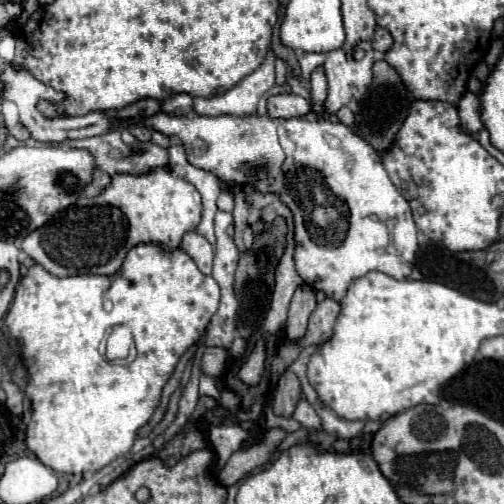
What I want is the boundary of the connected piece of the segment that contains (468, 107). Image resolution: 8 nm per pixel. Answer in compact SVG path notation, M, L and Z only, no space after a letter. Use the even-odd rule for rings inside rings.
M464 94L458 104L458 112L460 112L460 126L464 128L464 132L476 136L484 128L480 118L480 98L476 94Z

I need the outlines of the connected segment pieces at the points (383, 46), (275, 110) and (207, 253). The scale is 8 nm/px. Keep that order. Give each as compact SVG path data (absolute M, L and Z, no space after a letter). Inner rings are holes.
M376 28L374 38L372 38L372 48L378 50L378 52L386 52L390 46L392 46L392 36L390 36L390 32L384 30L384 28Z
M276 94L268 98L268 116L270 118L296 118L310 112L306 98L296 94Z
M186 232L182 238L180 248L196 262L196 266L204 272L210 274L212 272L212 260L214 260L214 250L210 246L210 242L200 236L198 232Z

